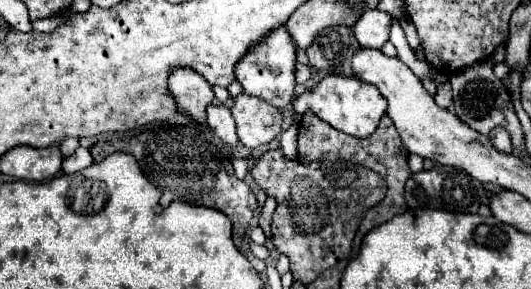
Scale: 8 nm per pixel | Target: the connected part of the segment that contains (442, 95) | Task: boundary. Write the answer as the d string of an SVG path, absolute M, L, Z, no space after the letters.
M445 81L443 85L437 87L435 101L437 101L439 107L449 107L451 105L451 83L449 81Z

